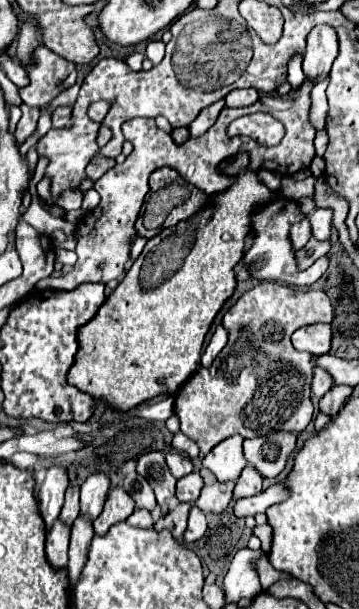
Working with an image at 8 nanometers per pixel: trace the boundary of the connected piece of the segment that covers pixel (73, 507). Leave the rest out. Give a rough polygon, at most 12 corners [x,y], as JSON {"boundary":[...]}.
{"boundary":[[69,487],[59,521],[71,527],[79,515],[79,489]]}

